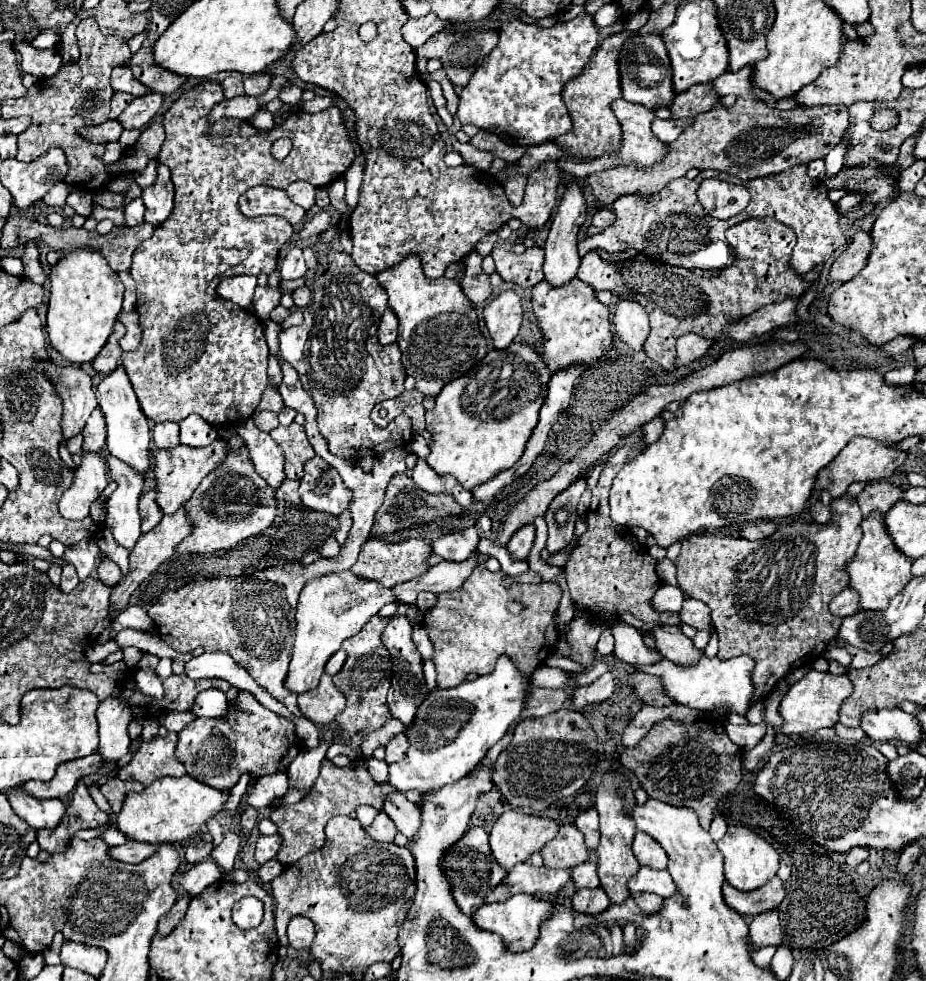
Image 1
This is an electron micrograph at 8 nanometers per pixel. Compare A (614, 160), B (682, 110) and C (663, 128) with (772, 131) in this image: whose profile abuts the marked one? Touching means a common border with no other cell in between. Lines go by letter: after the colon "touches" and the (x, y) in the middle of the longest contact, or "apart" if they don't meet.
A: touches (632, 163)
B: touches (707, 110)
C: touches (682, 131)

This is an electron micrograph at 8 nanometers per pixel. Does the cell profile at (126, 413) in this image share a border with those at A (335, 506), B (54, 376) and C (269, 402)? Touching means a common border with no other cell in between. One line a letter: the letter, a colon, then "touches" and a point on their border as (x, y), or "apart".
A: apart
B: touches (96, 397)
C: apart

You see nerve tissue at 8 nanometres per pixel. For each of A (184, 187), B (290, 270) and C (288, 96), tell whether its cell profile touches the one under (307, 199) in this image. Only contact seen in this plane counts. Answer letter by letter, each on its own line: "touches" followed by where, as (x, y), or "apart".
A: touches (301, 180)
B: apart
C: apart

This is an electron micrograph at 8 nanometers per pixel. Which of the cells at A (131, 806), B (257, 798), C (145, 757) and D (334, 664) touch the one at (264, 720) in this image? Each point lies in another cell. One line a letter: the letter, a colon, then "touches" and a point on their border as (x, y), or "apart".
A: touches (206, 783)
B: touches (272, 773)
C: touches (176, 755)
D: apart

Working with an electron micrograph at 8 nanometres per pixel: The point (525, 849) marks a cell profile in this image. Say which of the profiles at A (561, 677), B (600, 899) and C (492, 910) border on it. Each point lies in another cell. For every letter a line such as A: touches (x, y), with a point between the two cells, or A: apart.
A: apart
B: apart
C: apart

